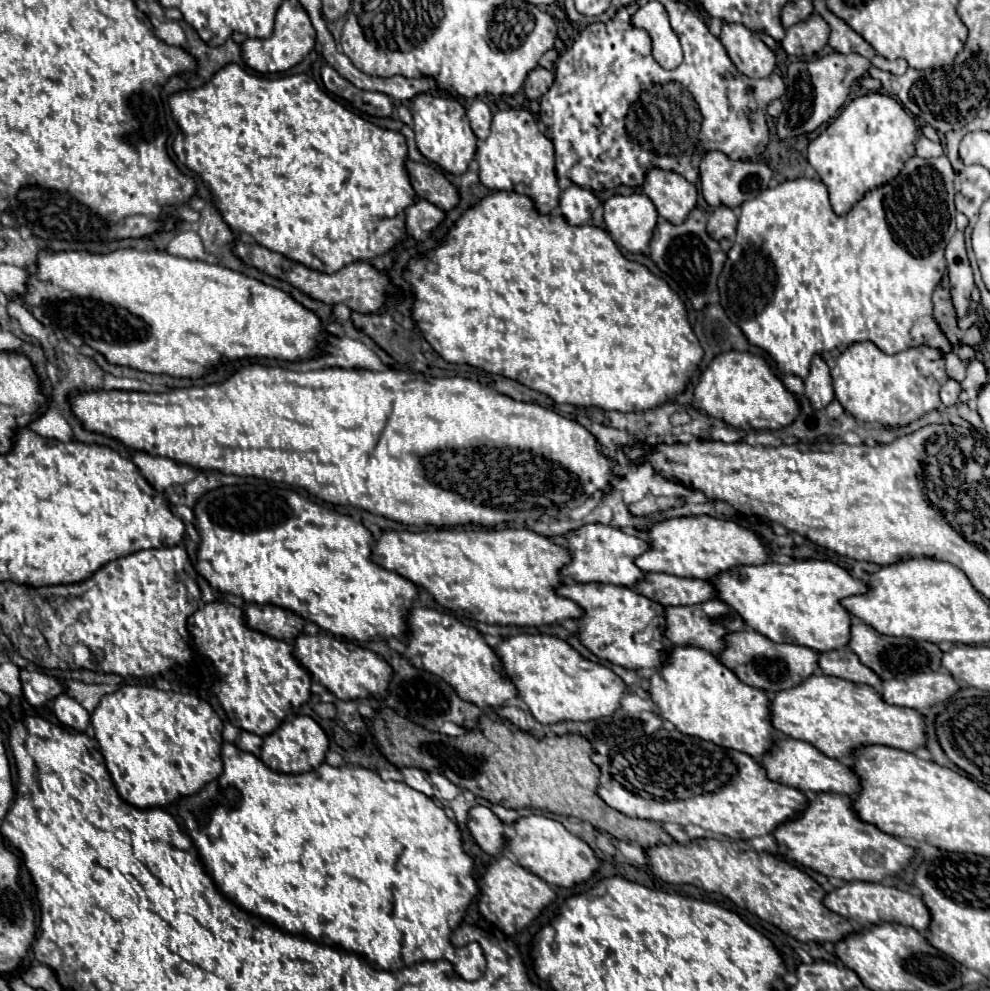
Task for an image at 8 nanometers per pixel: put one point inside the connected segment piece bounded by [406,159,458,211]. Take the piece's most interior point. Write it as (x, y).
(428, 183)

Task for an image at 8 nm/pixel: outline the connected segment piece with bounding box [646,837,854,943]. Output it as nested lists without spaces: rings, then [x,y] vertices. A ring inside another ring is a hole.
[[[714,837],[692,839],[688,845],[654,845],[646,849],[648,865],[656,877],[666,883],[690,883],[706,891],[720,893],[738,907],[748,909],[760,919],[776,925],[798,941],[840,941],[854,927],[840,915],[828,911],[822,903],[824,889],[798,867],[776,859],[770,853],[756,853],[742,841],[718,841]]]

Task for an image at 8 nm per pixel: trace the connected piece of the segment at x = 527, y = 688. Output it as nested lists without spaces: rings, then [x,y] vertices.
[[[510,635],[492,649],[500,657],[508,679],[518,691],[518,697],[540,723],[590,721],[612,715],[626,693],[622,679],[608,667],[584,659],[566,641],[552,635]]]

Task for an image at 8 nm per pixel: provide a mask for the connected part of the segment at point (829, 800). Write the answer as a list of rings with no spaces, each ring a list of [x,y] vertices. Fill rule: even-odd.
[[[818,793],[814,799],[806,803],[804,811],[798,817],[780,823],[772,835],[776,839],[778,853],[782,857],[792,859],[802,867],[814,869],[838,881],[882,881],[886,875],[896,875],[902,867],[906,867],[910,857],[914,855],[914,849],[904,845],[900,839],[886,835],[874,825],[860,821],[852,811],[852,801],[846,795],[836,795],[836,793]]]

